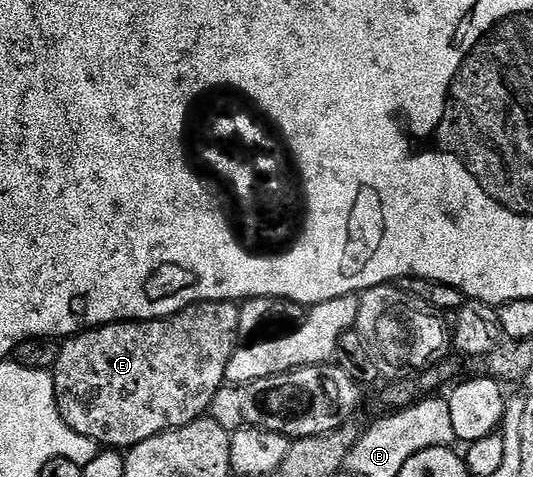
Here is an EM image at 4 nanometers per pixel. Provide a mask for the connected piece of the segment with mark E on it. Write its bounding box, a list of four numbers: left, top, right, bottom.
[50,301,241,448]

